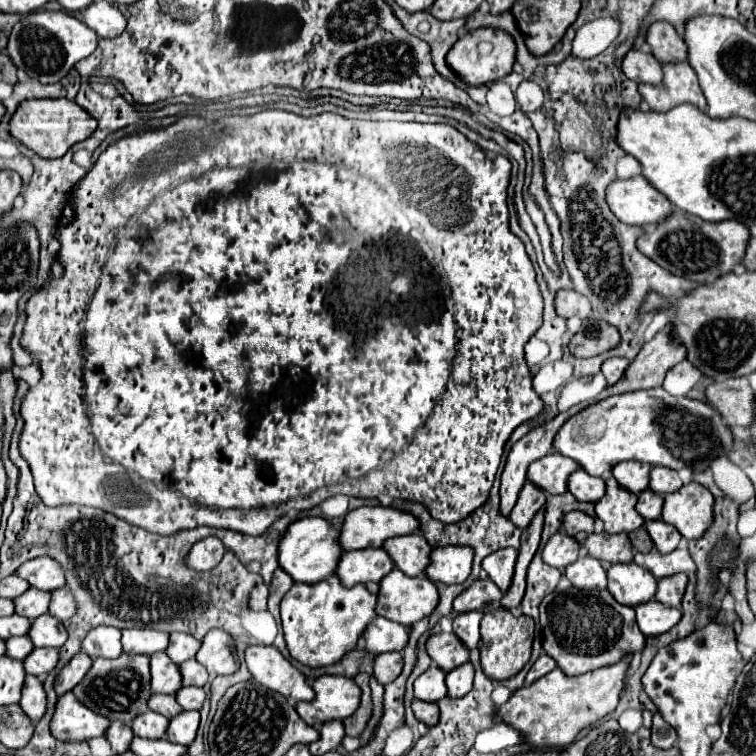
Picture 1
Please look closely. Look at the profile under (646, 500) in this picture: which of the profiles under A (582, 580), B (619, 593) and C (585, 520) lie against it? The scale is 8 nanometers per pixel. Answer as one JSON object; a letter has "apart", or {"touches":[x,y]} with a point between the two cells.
{"A":"apart","B":"apart","C":"apart"}

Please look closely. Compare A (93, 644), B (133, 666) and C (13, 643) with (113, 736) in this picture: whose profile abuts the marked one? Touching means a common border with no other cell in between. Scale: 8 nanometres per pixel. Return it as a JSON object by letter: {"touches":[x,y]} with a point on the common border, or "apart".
{"A":"apart","B":{"touches":[122,721]},"C":"apart"}

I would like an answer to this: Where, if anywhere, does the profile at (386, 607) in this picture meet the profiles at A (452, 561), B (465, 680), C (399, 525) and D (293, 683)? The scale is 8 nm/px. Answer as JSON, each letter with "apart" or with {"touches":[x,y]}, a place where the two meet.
{"A":{"touches":[429,579]},"B":"apart","C":"apart","D":"apart"}

